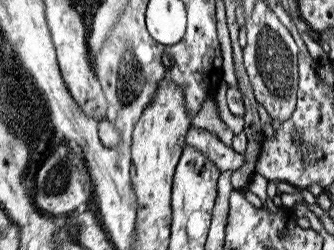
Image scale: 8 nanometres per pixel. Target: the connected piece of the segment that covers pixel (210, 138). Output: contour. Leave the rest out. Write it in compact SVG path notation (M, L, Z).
M190 128L186 136L186 146L194 146L204 156L208 156L214 164L218 164L218 170L228 172L228 170L238 170L244 164L244 154L238 154L232 146L224 146L218 136L202 130L202 128Z

